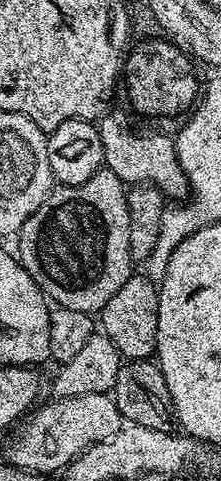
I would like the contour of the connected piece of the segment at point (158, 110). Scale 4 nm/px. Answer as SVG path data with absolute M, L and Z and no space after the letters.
M167 39L143 41L134 50L132 48L123 63L123 83L127 85L127 95L134 111L147 117L171 117L183 112L190 104L191 107L201 87L197 83L193 66L190 56Z

